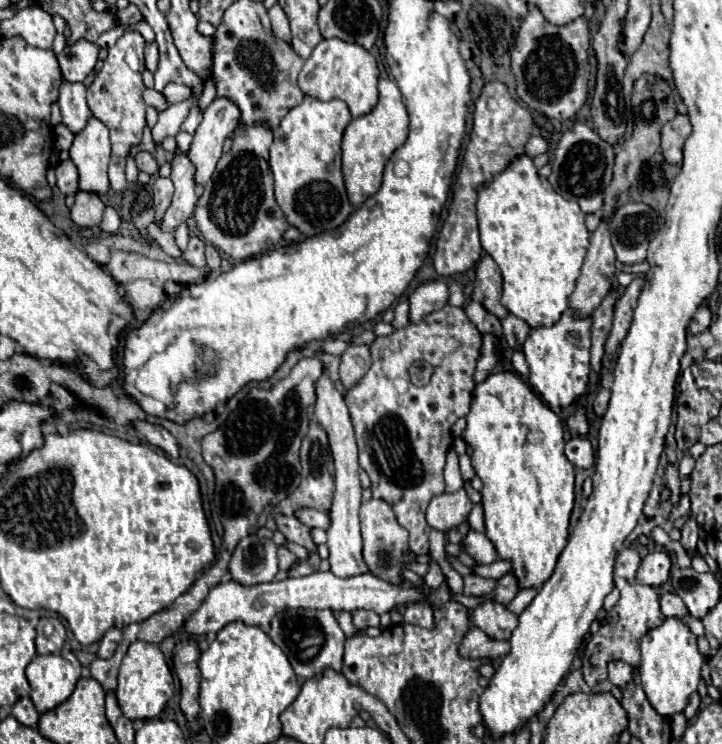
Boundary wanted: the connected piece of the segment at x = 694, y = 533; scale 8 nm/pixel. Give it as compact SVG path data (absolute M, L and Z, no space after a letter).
M690 516L690 518L686 520L686 524L682 526L682 540L680 540L680 544L682 544L686 550L696 548L696 542L698 542L698 530L700 530L700 526L698 526L696 518Z

